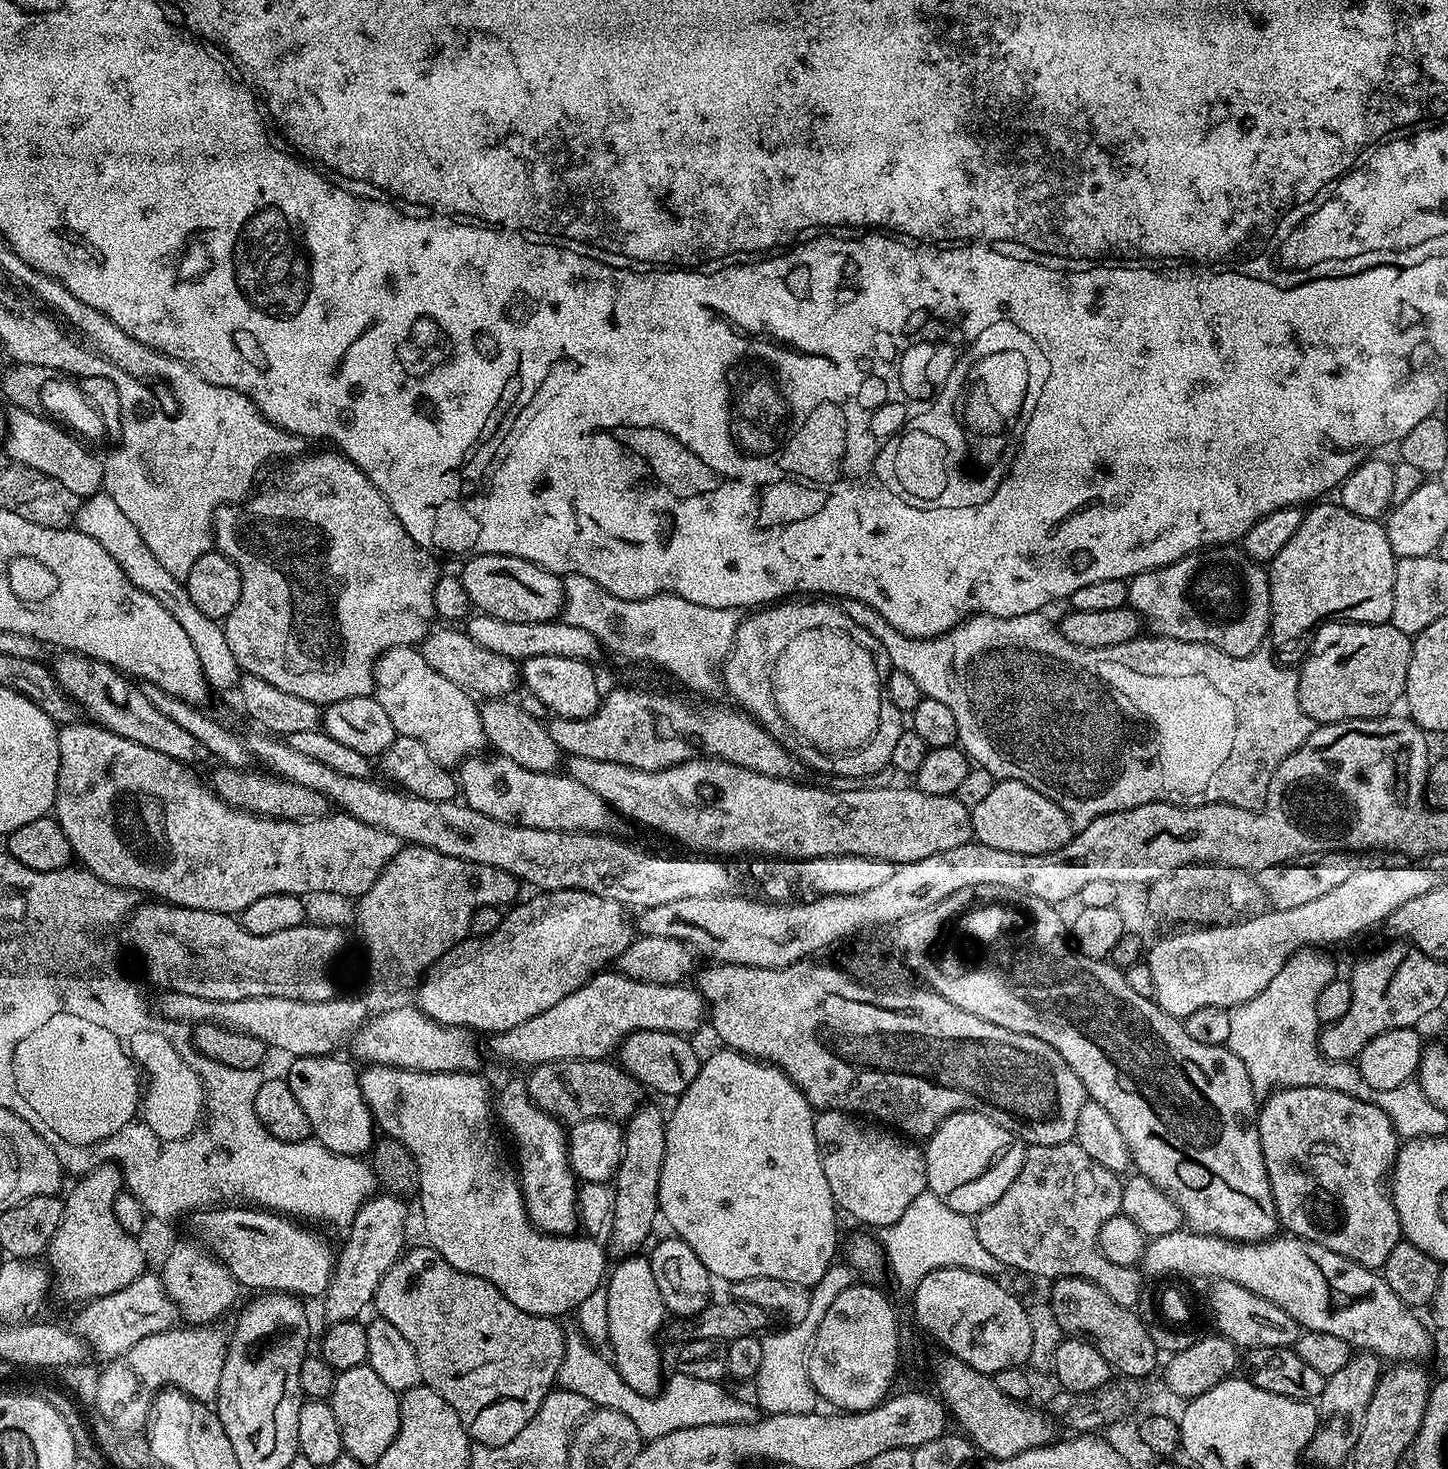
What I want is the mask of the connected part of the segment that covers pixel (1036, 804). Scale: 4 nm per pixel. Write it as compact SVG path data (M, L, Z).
M1001 780L990 790L990 795L982 802L978 802L976 808L971 809L972 835L979 843L986 846L994 846L994 850L1010 850L1018 854L1046 854L1066 846L1074 835L1072 824L1068 816L1050 798L1038 794L1030 786L1026 786L1017 780Z

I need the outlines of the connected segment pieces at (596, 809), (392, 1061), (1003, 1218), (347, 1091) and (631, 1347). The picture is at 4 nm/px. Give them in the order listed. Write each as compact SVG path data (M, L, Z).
M499 754L468 757L458 768L458 788L463 803L503 824L526 826L559 832L595 832L604 834L612 824L613 809L594 790L586 790L573 776L555 772L535 772L518 766Z
M419 1007L392 1008L389 1012L369 1015L362 1027L352 1035L350 1049L365 1065L385 1064L390 1068L405 1068L415 1072L476 1072L480 1064L480 1052L476 1049L477 1037L467 1028L454 1028L432 1020Z
M1075 1142L1037 1144L1027 1149L1022 1170L1018 1178L1010 1182L1010 1190L1006 1190L998 1202L986 1206L986 1210L975 1217L978 1242L982 1242L982 1246L986 1246L986 1250L990 1250L990 1254L994 1254L994 1258L1005 1269L1017 1268L1017 1273L1032 1278L1045 1276L1048 1282L1062 1276L1077 1276L1106 1290L1106 1294L1110 1294L1118 1306L1135 1309L1140 1303L1141 1273L1135 1267L1114 1266L1114 1262L1104 1256L1097 1239L1106 1221L1112 1216L1121 1215L1123 1189L1117 1173L1106 1170L1106 1166L1098 1166L1098 1162L1094 1162L1094 1158L1090 1158L1090 1154L1086 1154L1086 1150Z
M339 1055L297 1056L291 1061L286 1079L294 1098L302 1102L306 1118L310 1118L312 1136L339 1156L363 1157L373 1147L378 1125L362 1094L357 1069L352 1069Z
M633 1254L619 1263L613 1272L611 1269L606 1280L610 1302L608 1344L612 1348L611 1359L630 1390L638 1390L638 1394L647 1396L659 1396L666 1380L666 1371L660 1365L660 1348L656 1345L656 1335L666 1317L662 1294L658 1294L658 1282L654 1282L654 1270L647 1255Z

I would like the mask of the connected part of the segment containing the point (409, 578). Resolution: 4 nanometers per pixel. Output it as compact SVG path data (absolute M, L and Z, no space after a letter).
M327 451L293 459L289 463L293 464L277 478L276 484L262 489L260 493L257 491L249 495L243 502L217 508L216 517L212 520L215 551L234 561L242 578L242 594L238 598L238 606L234 606L234 610L230 610L230 614L222 622L226 646L230 646L237 664L247 675L262 678L262 682L270 682L270 686L278 686L278 690L286 690L286 694L306 698L306 702L314 702L317 706L327 706L355 696L373 695L372 671L376 668L377 658L387 648L397 648L399 644L419 645L433 627L432 620L437 619L432 597L438 579L437 557L429 549L418 546L418 542L414 542L414 538L406 534L394 510L390 510L386 498L372 485L370 478L362 474L360 468L351 464L347 456L339 451Z

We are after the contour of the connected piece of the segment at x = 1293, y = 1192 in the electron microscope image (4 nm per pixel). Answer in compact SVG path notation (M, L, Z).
M1281 1088L1279 1092L1272 1093L1267 1100L1263 1101L1258 1112L1258 1123L1266 1174L1270 1178L1270 1190L1274 1194L1276 1213L1283 1231L1301 1240L1314 1242L1318 1246L1326 1246L1326 1250L1334 1250L1334 1254L1342 1254L1342 1258L1346 1258L1363 1268L1383 1269L1386 1258L1390 1258L1390 1250L1394 1250L1394 1246L1399 1244L1402 1239L1400 1219L1394 1210L1390 1188L1386 1183L1398 1151L1396 1127L1392 1124L1391 1118L1382 1114L1382 1110L1378 1110L1378 1106L1373 1104L1371 1100L1359 1100L1350 1094L1338 1094L1338 1090L1330 1090L1329 1088Z

